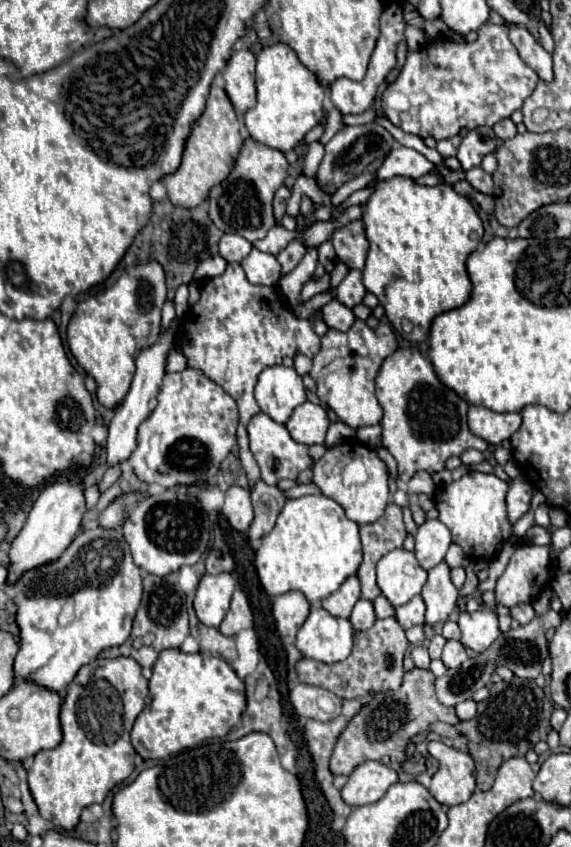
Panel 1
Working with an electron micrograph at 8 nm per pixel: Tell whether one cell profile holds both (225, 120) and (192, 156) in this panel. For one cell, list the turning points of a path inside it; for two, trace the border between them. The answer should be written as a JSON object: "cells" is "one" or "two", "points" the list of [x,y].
{"cells":"one","points":[[217,144]]}

